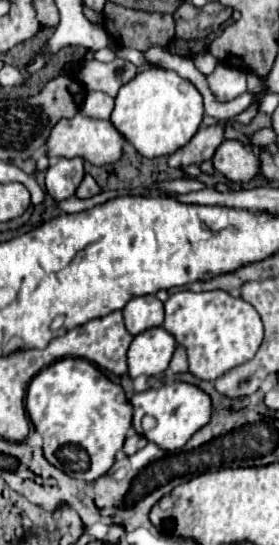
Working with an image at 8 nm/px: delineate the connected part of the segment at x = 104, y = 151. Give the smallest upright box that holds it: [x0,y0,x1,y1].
[47,113,127,165]

